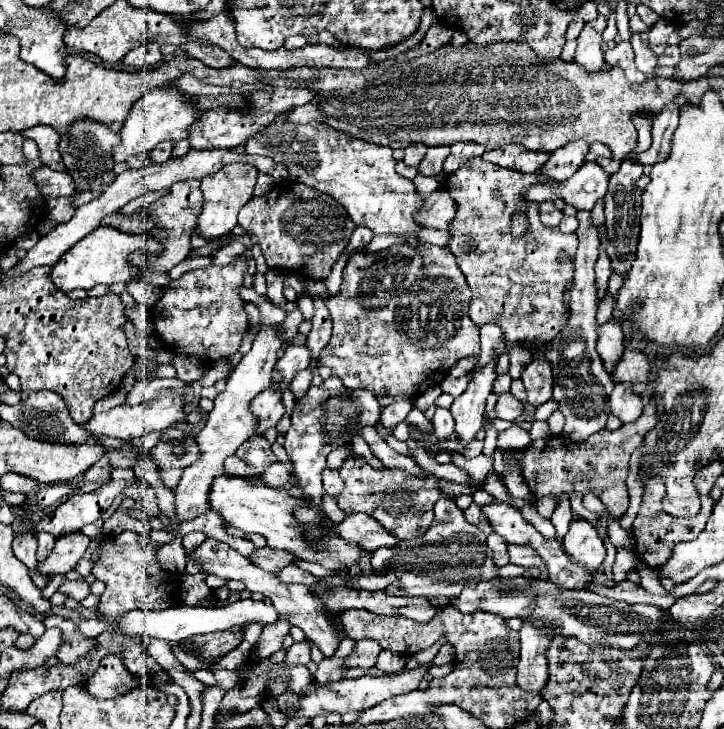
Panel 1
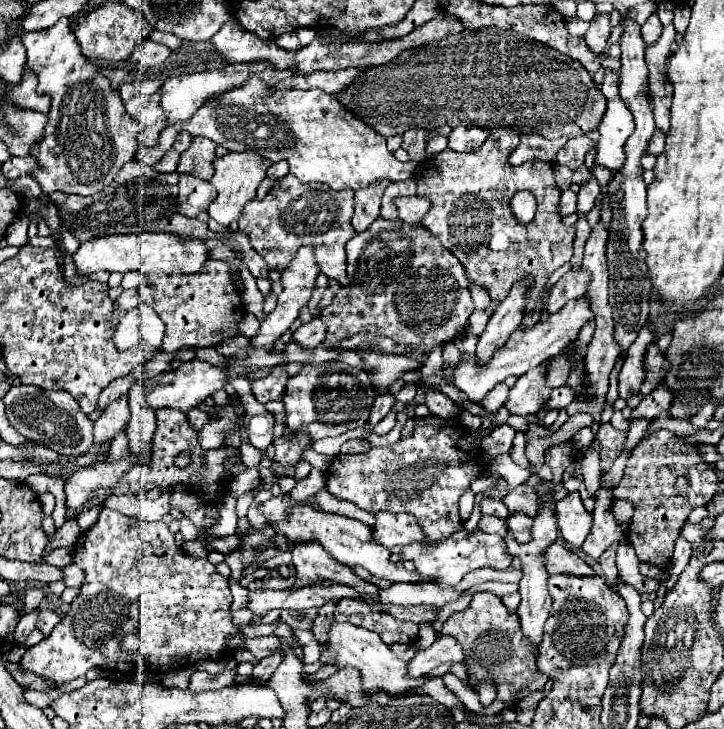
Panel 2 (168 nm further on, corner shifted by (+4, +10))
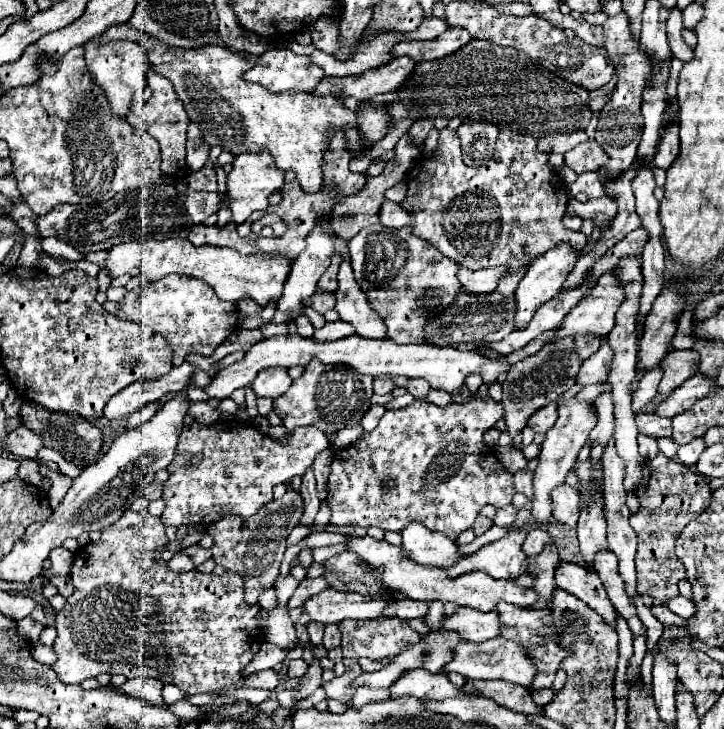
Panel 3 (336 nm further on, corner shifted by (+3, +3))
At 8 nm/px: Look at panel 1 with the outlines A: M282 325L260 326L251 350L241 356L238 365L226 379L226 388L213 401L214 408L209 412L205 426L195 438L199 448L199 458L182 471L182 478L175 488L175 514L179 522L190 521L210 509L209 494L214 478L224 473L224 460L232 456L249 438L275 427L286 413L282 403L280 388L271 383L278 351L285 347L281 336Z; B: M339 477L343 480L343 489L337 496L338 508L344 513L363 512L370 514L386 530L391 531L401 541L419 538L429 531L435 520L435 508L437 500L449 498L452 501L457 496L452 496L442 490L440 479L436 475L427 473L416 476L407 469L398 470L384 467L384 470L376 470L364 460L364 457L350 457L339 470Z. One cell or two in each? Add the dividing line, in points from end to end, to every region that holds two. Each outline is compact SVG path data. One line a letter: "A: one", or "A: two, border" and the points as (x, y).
A: two, border (272, 384), (258, 393), (250, 403), (250, 410), (258, 419), (256, 428), (258, 433)
B: one

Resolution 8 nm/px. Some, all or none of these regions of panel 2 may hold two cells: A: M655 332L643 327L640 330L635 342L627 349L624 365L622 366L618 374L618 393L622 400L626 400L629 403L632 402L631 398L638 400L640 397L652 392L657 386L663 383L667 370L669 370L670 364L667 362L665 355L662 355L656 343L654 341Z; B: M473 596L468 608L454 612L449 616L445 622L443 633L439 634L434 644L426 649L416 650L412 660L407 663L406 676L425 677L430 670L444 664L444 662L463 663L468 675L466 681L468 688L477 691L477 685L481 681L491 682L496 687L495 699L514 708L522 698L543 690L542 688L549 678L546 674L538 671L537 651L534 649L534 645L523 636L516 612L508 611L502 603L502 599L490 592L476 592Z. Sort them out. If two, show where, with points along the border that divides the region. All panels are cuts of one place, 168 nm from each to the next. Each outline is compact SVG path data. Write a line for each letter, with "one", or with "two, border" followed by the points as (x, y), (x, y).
A: two, border (652, 343), (646, 348), (642, 357), (644, 379), (638, 393), (640, 396)
B: two, border (442, 633), (451, 635), (461, 646), (464, 653), (463, 662)

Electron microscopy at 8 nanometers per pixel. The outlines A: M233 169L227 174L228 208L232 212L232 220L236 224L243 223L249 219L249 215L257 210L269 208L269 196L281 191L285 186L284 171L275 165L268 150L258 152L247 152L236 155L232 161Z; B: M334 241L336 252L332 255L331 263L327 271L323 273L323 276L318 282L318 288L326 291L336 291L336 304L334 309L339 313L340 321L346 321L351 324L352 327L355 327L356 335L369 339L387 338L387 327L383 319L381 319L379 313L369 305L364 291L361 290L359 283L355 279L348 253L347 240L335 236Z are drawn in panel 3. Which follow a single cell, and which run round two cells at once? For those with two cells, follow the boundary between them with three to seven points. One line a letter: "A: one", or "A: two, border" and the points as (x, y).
A: one
B: two, border (336, 252), (342, 257), (337, 272), (336, 290)

